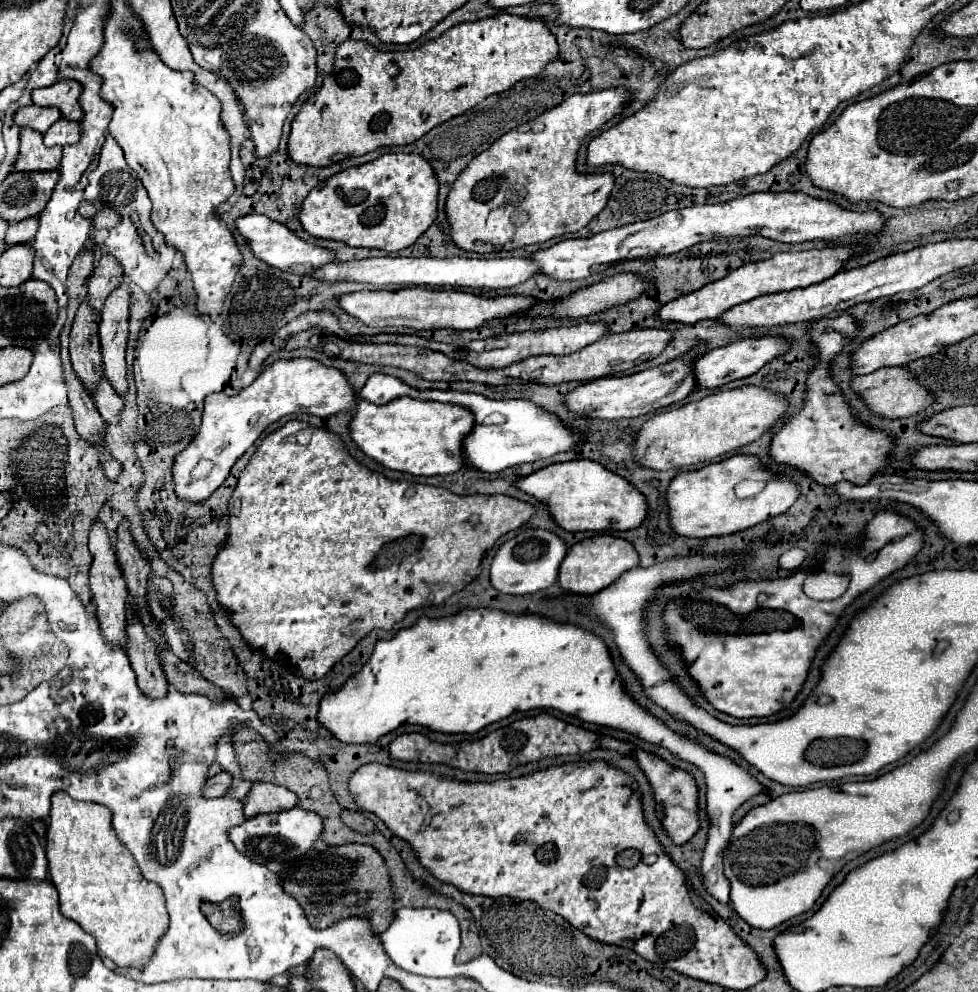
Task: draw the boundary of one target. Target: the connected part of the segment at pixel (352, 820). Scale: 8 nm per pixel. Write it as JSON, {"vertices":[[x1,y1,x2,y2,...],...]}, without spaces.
{"vertices":[[342,810,342,822,348,826,348,828,352,828,352,830,356,830,356,832,360,832,360,834,368,834,368,832,374,832,374,822,368,822,360,812,352,812,352,810]]}

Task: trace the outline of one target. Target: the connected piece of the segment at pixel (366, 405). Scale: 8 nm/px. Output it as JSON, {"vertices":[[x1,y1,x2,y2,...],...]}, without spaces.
{"vertices":[[404,396,384,406,360,400,348,430,354,444,384,468,402,470,412,476,438,476,458,472,464,466,462,440,472,424,474,418,466,408]]}

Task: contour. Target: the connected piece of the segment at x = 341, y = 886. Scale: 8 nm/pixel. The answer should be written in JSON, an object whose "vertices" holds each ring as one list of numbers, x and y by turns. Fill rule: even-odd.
{"vertices":[[364,844,328,846,324,852,308,852,288,862,278,874,284,892,294,896,312,928,328,928,348,916,368,918,372,932,380,934,394,918,394,894,384,858]]}

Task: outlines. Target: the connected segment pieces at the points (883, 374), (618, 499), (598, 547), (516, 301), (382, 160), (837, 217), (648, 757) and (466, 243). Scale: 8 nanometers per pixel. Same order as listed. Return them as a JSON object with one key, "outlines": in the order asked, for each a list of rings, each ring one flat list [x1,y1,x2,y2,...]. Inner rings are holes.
{"outlines":[[[880,368,868,376,858,376,852,378,852,390,864,400,864,404,874,412,876,416,882,418,904,418,912,416,920,410,924,410,928,404,932,404,932,396,916,382,904,368]],[[592,460,550,464,516,480,516,488,534,496,538,502,546,504,552,520,568,532,580,532,580,530,596,532,608,528,630,530,636,528,646,516,644,496,636,492,636,488,632,488,628,480,616,476,614,472,608,472,604,466],[610,520,616,520,616,524,612,524]],[[596,536,596,538,582,540,568,550,568,556,560,564,558,584,566,592,592,596,600,592,600,588,610,586,620,576,620,572,626,572,634,566,638,566,638,554,630,542,614,536]],[[420,286,402,288,396,292,388,290,362,290,344,294,338,298,338,306,364,322,366,326,374,328,388,328,388,326,410,326,416,330,430,330,430,328,456,328,456,330,470,330,476,326,482,326,486,322,498,322,506,320,510,314,526,312,536,304,534,298,526,296,496,296,496,298,484,298,470,292,458,292,458,290,428,290]],[[384,154,312,188,300,206,300,224,310,236,322,240,398,252,412,246,436,220,436,202,438,180,432,166,420,154]],[[756,192,724,204,688,206,672,210,656,218,620,226,608,232,594,234,590,238,562,240,546,250,534,252,530,258,538,264,542,274,554,276,556,280,580,280,590,274,604,272,610,264,624,260,634,248,642,248,642,258,668,256,682,252,698,242,714,238,734,236,764,236,778,242,806,242,806,240,840,240,846,234,880,234,884,216,878,212,850,212,834,202,814,200,802,192]],[[640,748,634,750,634,758,636,758,640,770,644,772,644,776,648,778,648,782,652,786,654,802,662,806,662,814,664,814,662,826,668,832,670,840,674,844,678,844,678,846,686,844,694,836,694,832,698,830,698,814,696,814,698,812,698,806,696,806,696,802,698,802,698,786,696,786,694,778,688,772,684,772,680,768,672,768,662,758,658,758,658,756,650,754,650,752,644,752]],[[610,88,610,90,604,90,604,92,590,92,590,94,584,94,584,96,572,94,572,96,566,98,562,104,558,104,556,108,546,110,546,112,544,112,542,116,538,116,536,120,532,120,532,122,528,122,528,124,524,124,524,126,518,126,518,128,506,132,506,134,500,136,486,152,478,154,478,156,472,160,472,164,468,164,466,172,456,178,452,190,450,190,448,198,446,198,446,208,444,208,444,210,446,210,448,224,450,224,450,238,452,238,452,242,454,242,458,248,466,250,466,252,488,254,488,252,516,250,516,248,524,248,524,246,530,246,530,244,542,244,542,242,546,242,546,240,550,240,550,238,556,238,556,236,562,236,562,234,568,234,568,232,576,232,576,230,584,228,584,226,606,206,608,196,610,196,610,190,612,190,612,186,614,186,614,176,612,176,612,174,590,174,590,176,578,174,578,172,576,172,576,152,578,152,580,142,584,140,584,136,590,134,592,130,600,128,602,124,606,124,606,122,608,122,610,118,614,118,616,114,620,114,630,96,632,96,632,94,626,92,624,88]]]}

